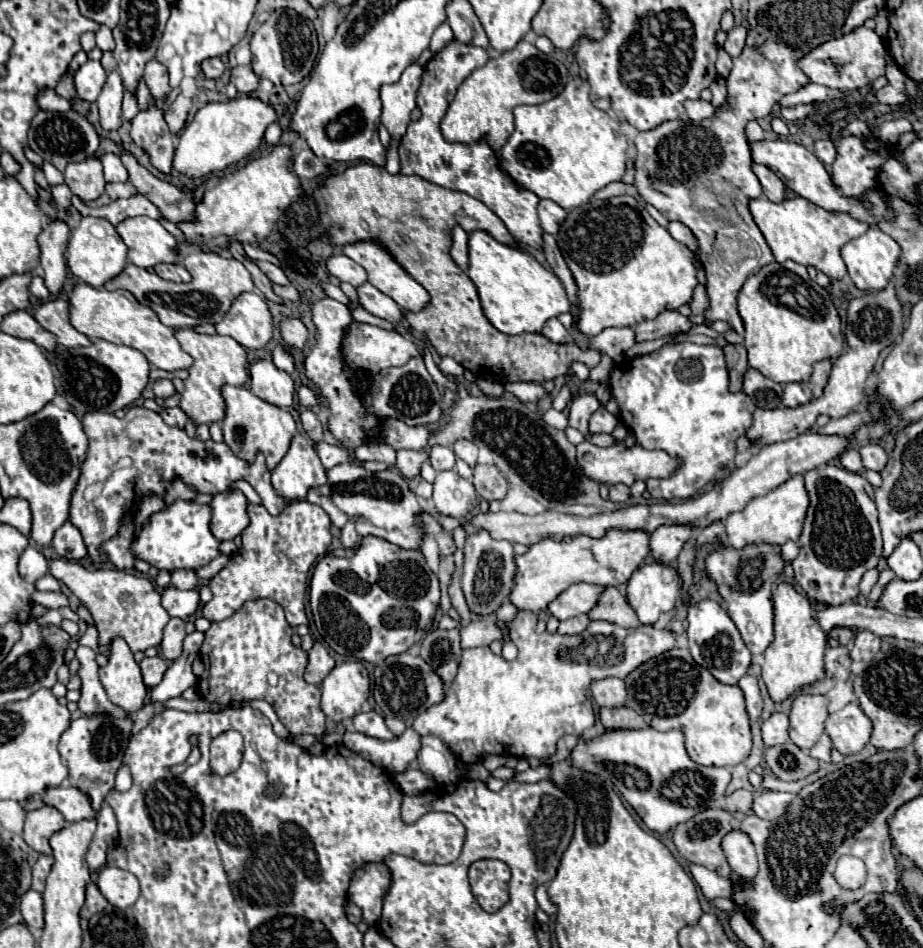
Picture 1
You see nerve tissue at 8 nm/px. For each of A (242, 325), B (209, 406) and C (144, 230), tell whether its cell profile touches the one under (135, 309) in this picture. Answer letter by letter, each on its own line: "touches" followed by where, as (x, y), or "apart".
A: apart
B: touches (183, 349)
C: apart

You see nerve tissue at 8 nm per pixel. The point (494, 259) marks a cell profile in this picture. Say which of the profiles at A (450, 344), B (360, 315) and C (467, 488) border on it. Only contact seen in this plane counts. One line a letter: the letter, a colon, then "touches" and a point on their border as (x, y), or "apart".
A: touches (487, 317)
B: apart
C: apart

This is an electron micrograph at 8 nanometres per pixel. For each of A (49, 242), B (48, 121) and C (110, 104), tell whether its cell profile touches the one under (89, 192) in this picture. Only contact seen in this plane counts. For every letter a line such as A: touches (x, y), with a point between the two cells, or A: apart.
A: apart
B: touches (76, 161)
C: apart

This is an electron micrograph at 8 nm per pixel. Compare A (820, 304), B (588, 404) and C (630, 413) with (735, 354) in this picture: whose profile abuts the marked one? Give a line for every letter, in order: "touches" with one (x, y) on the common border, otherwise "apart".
A: touches (746, 354)
B: apart
C: touches (728, 373)

